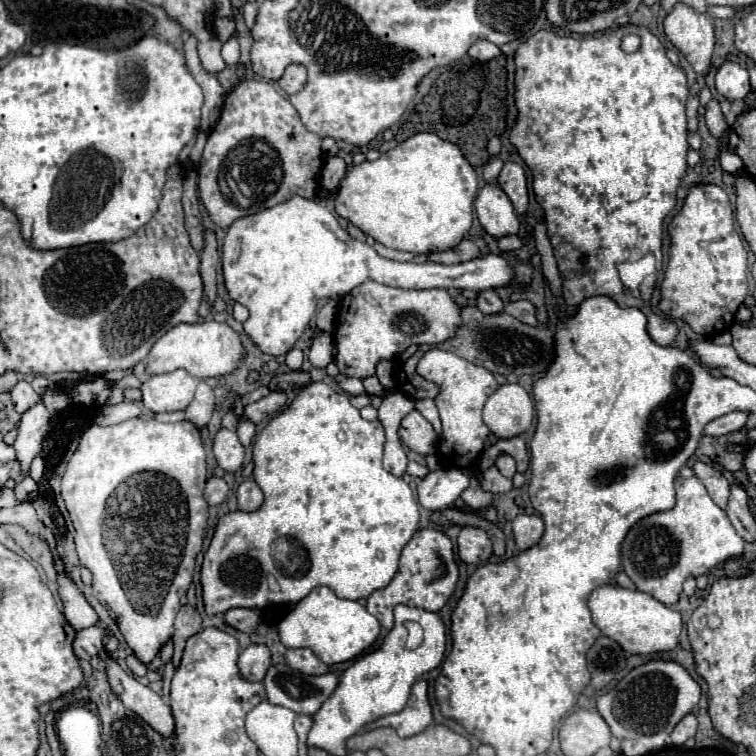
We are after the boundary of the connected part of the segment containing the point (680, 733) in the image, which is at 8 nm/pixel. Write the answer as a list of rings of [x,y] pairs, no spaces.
[[[687,714],[687,716],[675,726],[675,730],[671,732],[671,740],[673,740],[673,744],[675,744],[675,746],[681,746],[685,740],[693,738],[695,732],[697,732],[697,726],[699,726],[697,718],[695,718],[693,714]]]

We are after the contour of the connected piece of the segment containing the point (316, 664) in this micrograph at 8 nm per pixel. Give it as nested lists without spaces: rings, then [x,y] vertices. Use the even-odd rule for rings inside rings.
[[[297,648],[297,650],[287,650],[285,660],[293,670],[301,670],[303,674],[327,674],[329,666],[323,664],[309,648]]]

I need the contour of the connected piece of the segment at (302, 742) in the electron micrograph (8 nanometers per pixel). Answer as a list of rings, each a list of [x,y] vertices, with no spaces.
[[[297,716],[295,720],[295,732],[299,736],[299,750],[305,750],[307,748],[307,734],[313,726],[313,720],[309,716]]]

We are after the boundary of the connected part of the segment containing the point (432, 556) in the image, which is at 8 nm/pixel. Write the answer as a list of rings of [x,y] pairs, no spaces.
[[[435,528],[417,530],[401,552],[395,578],[389,582],[389,586],[385,586],[383,590],[375,590],[367,598],[367,610],[375,618],[379,618],[381,626],[387,630],[391,630],[393,626],[393,608],[397,604],[439,612],[453,596],[459,580],[459,568],[453,556],[453,542],[445,532],[439,532]]]

